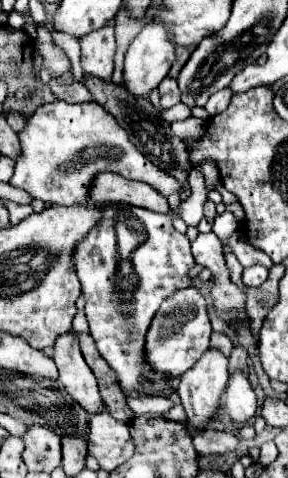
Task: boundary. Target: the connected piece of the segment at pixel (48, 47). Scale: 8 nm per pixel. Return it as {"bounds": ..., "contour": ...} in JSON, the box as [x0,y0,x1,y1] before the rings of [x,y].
{"bounds":[37,23,72,78],"contour":[[[37,23],[37,38],[38,42],[38,54],[42,56],[42,66],[52,74],[52,78],[60,78],[64,76],[64,72],[70,72],[72,70],[72,64],[66,60],[66,52],[54,44],[50,32]]]}

